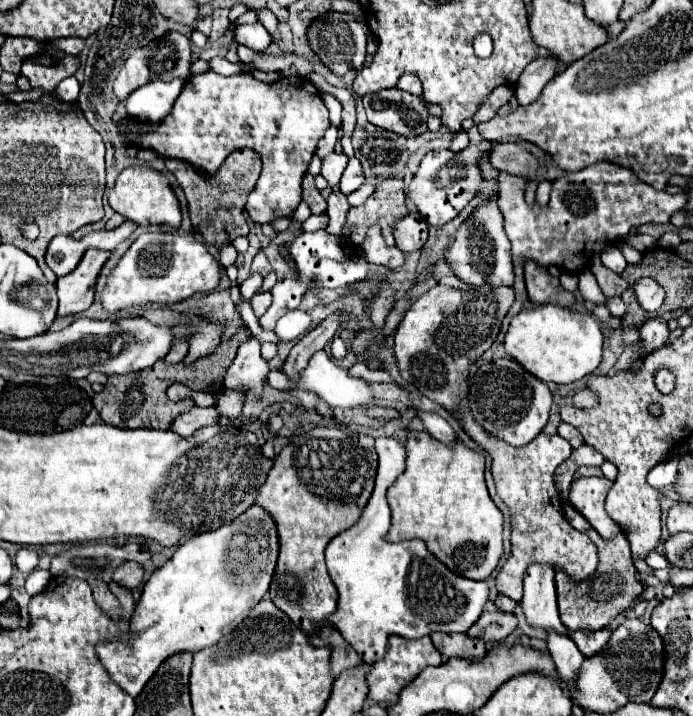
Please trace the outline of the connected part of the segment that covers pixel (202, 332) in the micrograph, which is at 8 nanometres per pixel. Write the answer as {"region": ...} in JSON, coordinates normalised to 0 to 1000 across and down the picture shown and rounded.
{"region":[[[277,443],[277,454],[280,454],[280,465],[271,468],[274,490],[266,504],[283,504],[286,499],[294,499],[306,493],[317,479],[317,465],[320,465],[317,454],[309,454],[303,448],[283,446],[283,443]]]}

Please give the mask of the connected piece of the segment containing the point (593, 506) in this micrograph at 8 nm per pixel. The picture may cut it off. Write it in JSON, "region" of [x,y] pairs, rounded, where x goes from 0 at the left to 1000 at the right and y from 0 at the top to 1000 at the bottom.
{"region":[[[837,666],[828,669],[820,689],[820,703],[869,747],[886,750],[895,736],[873,712],[873,697],[885,677],[874,666]]]}

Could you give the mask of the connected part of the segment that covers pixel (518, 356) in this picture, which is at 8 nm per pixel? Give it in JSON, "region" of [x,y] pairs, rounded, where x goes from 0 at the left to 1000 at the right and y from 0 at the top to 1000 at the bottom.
{"region":[[[779,426],[756,432],[739,443],[727,487],[759,518],[788,535],[828,535],[851,524],[866,510],[872,468],[866,451],[848,437],[831,437],[802,426]]]}

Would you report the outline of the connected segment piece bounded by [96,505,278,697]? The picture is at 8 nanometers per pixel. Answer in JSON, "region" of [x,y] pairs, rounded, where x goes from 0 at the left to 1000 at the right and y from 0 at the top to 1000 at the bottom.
{"region":[[[364,705],[341,730],[329,730],[312,742],[289,744],[266,756],[254,772],[228,792],[219,806],[211,811],[205,834],[196,845],[196,853],[188,867],[188,887],[176,895],[150,895],[139,906],[144,920],[162,948],[173,954],[179,965],[196,973],[222,937],[231,932],[234,920],[263,912],[263,909],[289,909],[294,904],[312,901],[323,887],[329,887],[346,867],[367,851],[367,845],[381,834],[390,820],[395,792],[401,781],[401,736],[375,705]]]}

